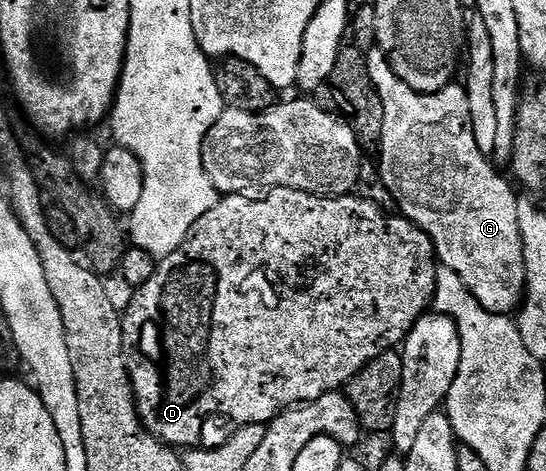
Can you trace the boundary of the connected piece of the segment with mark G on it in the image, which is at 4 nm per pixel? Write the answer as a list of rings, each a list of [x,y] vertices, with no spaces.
[[[372,50],[367,64],[369,77],[379,91],[385,109],[377,166],[389,193],[393,193],[396,208],[402,218],[416,223],[429,236],[438,262],[444,267],[451,267],[453,273],[465,281],[469,293],[473,293],[486,311],[510,316],[522,304],[525,289],[525,257],[519,228],[520,196],[515,195],[514,189],[499,176],[500,168],[481,153],[481,149],[477,149],[466,86],[459,84],[458,87],[458,82],[452,81],[435,95],[421,95],[395,76],[382,51]]]

